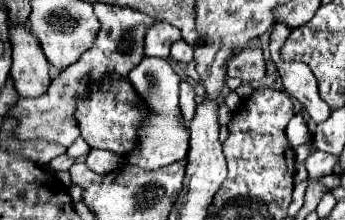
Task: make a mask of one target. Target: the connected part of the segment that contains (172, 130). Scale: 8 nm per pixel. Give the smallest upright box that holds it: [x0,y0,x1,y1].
[129,57,189,169]

